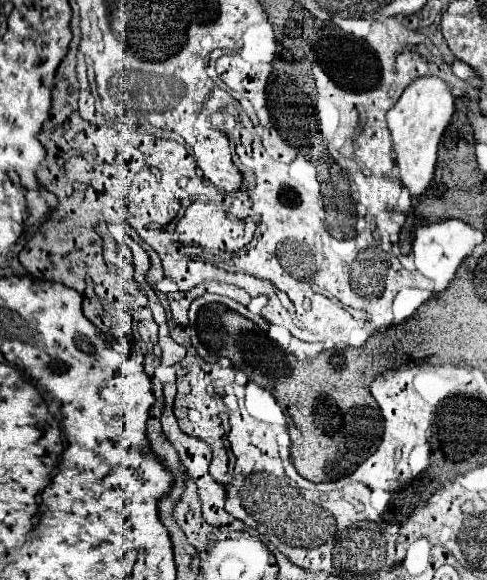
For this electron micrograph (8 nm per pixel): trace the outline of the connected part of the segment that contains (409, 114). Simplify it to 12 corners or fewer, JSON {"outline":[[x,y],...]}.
{"outline":[[421,77],[387,113],[399,177],[413,197],[433,179],[455,111],[445,81]]}

